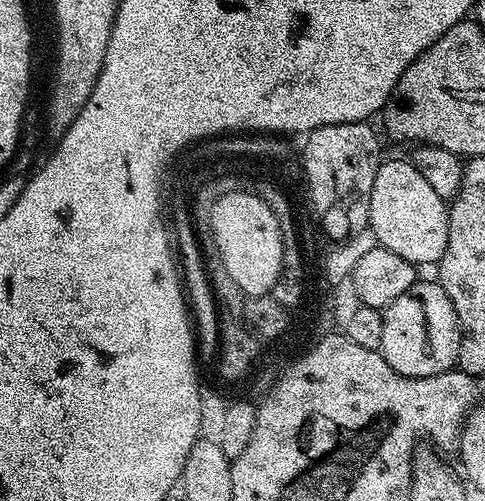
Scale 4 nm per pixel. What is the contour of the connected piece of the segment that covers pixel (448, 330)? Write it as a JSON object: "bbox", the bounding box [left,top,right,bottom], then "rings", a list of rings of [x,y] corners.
{"bbox":[378,282,460,376],"rings":[[[417,282],[406,290],[406,294],[398,294],[394,302],[383,309],[382,346],[378,350],[387,362],[400,376],[437,376],[443,372],[451,372],[457,367],[460,359],[460,319],[454,310],[454,302],[446,294],[439,282],[423,284]]]}

